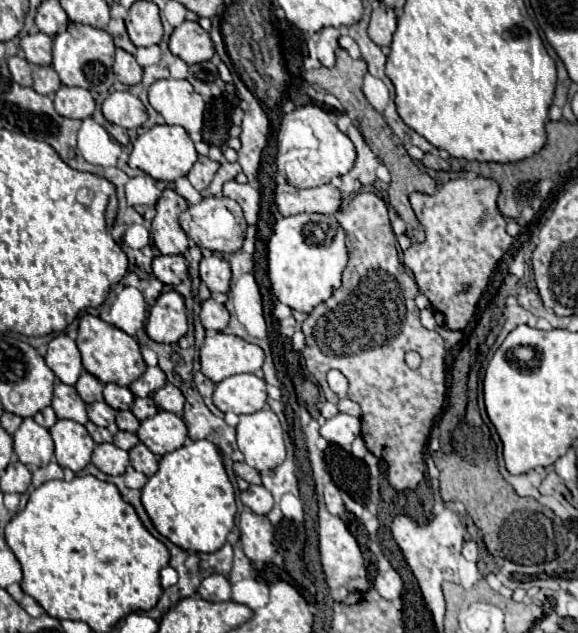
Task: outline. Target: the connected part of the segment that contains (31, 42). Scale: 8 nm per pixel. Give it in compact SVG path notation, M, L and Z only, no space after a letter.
M38 32L38 34L28 34L22 38L22 50L26 54L26 60L36 66L48 66L52 62L52 40L50 36Z

